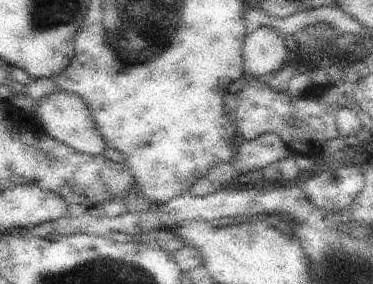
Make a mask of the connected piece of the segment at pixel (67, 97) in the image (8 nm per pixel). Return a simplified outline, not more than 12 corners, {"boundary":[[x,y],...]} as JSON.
{"boundary":[[59,88],[35,110],[52,138],[90,156],[107,150],[88,103]]}

